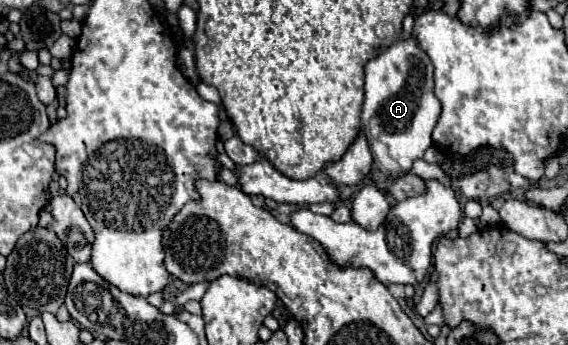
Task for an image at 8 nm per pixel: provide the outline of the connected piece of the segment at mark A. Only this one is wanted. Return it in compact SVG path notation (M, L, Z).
M414 36L394 42L364 68L366 98L362 106L362 132L370 146L386 146L388 156L396 160L398 172L390 172L390 176L406 174L412 168L412 162L422 158L432 146L432 130L440 116L440 100L434 96L432 70L430 58L418 48Z

